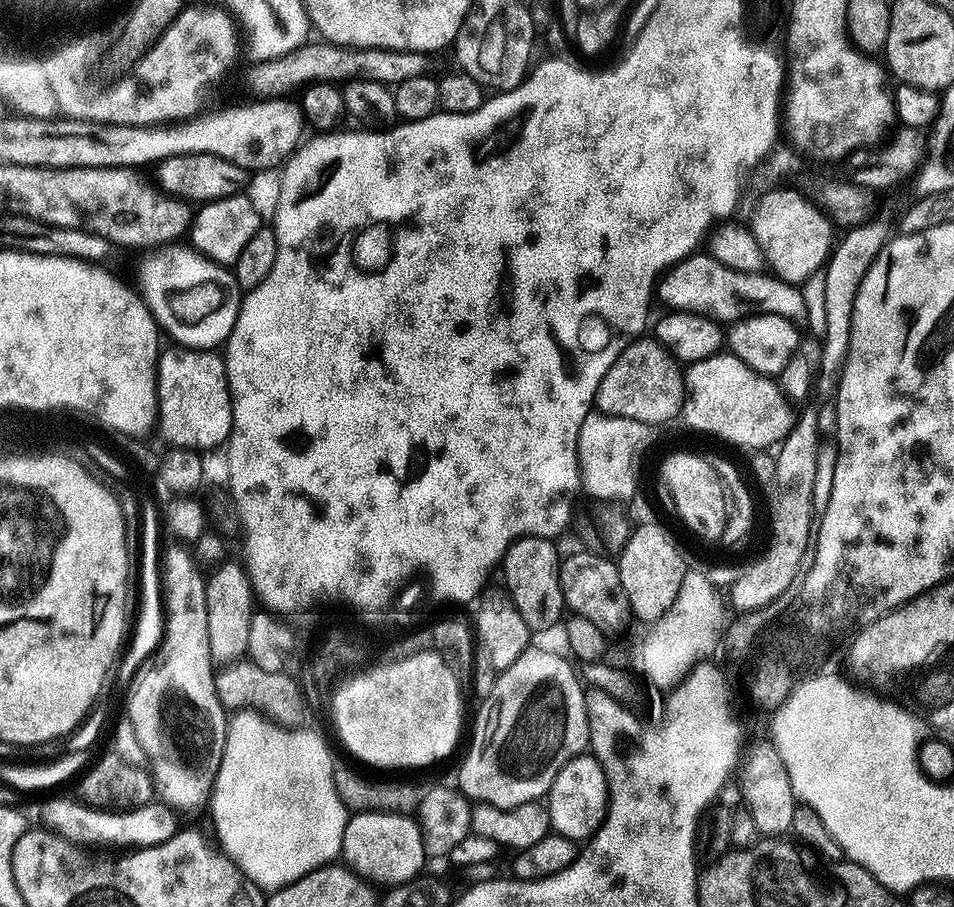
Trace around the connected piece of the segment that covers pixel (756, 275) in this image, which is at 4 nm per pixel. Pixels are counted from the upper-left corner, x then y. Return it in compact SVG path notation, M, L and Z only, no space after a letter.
M693 254L673 264L661 275L654 296L661 300L665 309L673 312L693 312L709 316L717 322L735 322L745 316L774 314L793 322L800 322L807 314L801 289L788 284L775 274L767 271L742 273L723 265L711 254Z

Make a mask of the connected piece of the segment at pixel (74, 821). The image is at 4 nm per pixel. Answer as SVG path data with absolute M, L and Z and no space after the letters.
M73 800L46 801L43 824L45 829L59 832L73 844L117 844L120 850L149 848L166 842L178 831L177 813L163 802L153 802L131 811L101 811L99 808L92 808L83 802Z

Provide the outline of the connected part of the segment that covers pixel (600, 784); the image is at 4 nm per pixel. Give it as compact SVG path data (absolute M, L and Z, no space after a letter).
M585 754L576 756L554 778L552 788L546 797L552 832L577 842L587 841L597 830L608 812L608 783L602 766L595 756Z

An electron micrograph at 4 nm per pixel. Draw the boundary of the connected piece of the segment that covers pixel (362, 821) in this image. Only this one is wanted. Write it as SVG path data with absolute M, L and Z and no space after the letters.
M357 812L349 815L348 825L342 834L340 856L356 875L376 886L405 884L425 871L426 853L419 823L412 816L399 816L393 812Z

